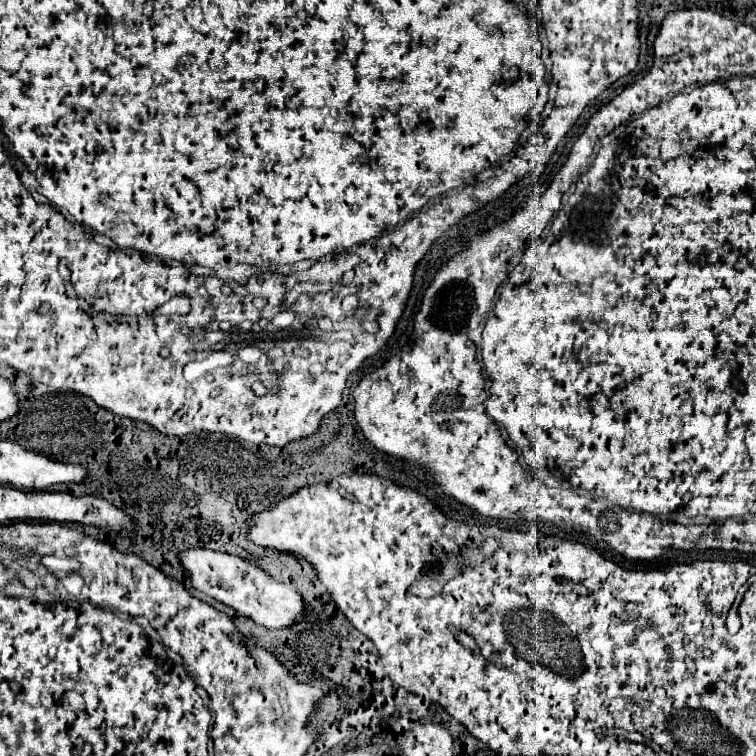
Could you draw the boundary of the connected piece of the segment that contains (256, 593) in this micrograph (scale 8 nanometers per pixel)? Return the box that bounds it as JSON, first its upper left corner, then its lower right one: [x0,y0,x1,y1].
[180,549,306,629]

